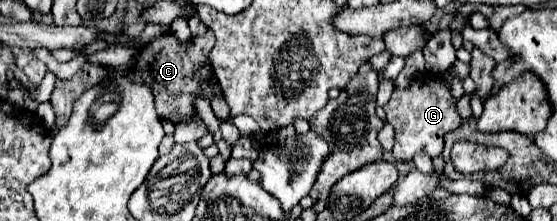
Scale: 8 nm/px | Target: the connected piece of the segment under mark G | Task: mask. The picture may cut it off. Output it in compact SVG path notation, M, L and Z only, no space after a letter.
M421 74L415 82L411 82L405 90L395 90L391 100L383 106L387 114L387 122L395 128L395 148L393 156L401 162L411 162L413 154L425 152L431 158L443 152L443 138L445 134L457 130L461 126L461 118L455 112L455 102L451 98L449 88L439 82L433 74Z

